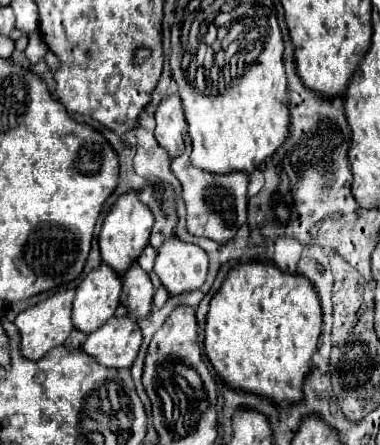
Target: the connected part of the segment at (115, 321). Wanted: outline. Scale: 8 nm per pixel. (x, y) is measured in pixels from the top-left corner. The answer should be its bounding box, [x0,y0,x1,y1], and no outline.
[83,316,141,368]

